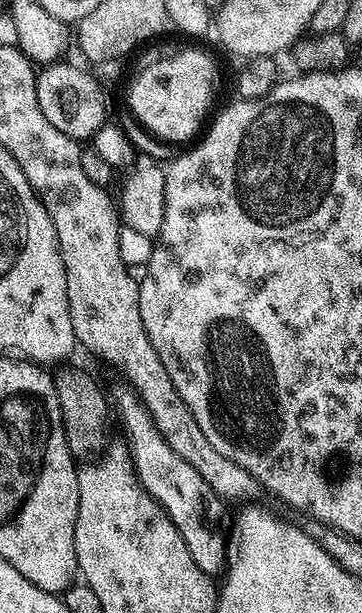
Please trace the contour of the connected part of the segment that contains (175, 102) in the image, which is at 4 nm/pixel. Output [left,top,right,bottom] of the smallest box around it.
[130,49,214,143]

